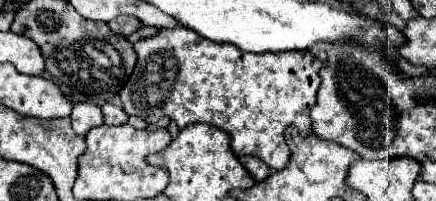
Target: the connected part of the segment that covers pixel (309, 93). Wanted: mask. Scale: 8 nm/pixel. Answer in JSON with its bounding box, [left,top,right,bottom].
[119,25,321,171]

